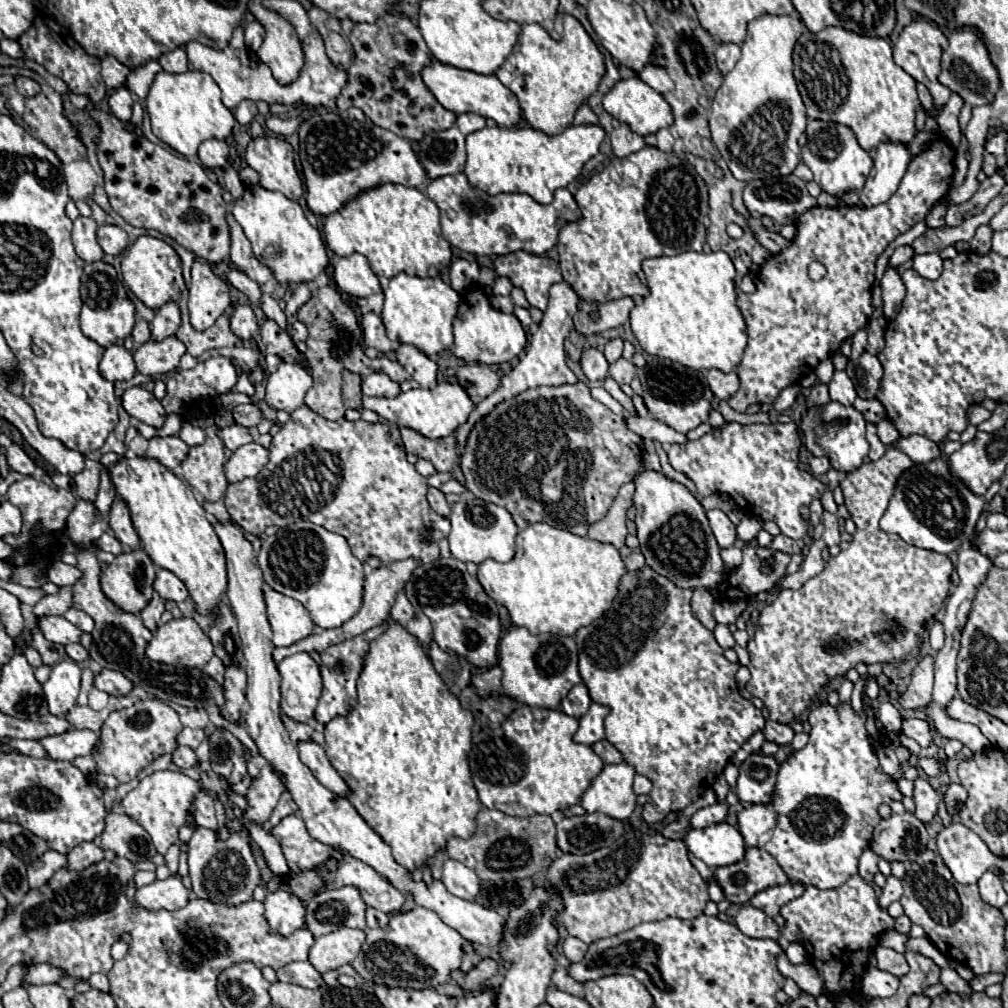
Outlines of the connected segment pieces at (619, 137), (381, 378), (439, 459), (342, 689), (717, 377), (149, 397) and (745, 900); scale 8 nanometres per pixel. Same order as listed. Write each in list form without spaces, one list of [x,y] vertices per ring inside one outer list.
[[[621,124],[621,126],[615,128],[613,134],[611,134],[611,146],[613,146],[615,156],[625,158],[625,156],[629,156],[629,154],[633,154],[633,152],[639,152],[639,150],[645,146],[645,142],[643,142],[643,138],[641,138],[639,134],[635,134],[627,124]]]
[[[373,372],[365,376],[361,382],[361,388],[363,388],[363,394],[367,396],[385,396],[385,398],[393,398],[401,392],[399,384],[381,372]]]
[[[401,426],[399,432],[403,438],[405,450],[417,454],[419,458],[433,462],[437,472],[449,472],[457,466],[457,440],[455,440],[455,436],[431,440],[431,438],[425,438],[423,434],[417,434],[415,430],[409,430],[405,426]]]
[[[381,624],[381,626],[375,626],[351,640],[345,640],[341,644],[335,644],[335,646],[329,646],[323,654],[321,654],[321,676],[323,676],[323,694],[319,698],[319,706],[315,710],[315,718],[321,722],[321,724],[327,724],[331,718],[335,716],[341,716],[341,714],[347,714],[353,706],[355,706],[355,700],[357,700],[357,690],[355,690],[355,682],[359,678],[359,672],[361,672],[361,664],[363,664],[363,656],[367,652],[367,646],[371,640],[375,640],[379,634],[383,634],[387,630],[387,624]]]
[[[711,368],[707,370],[707,382],[713,390],[715,396],[719,396],[721,400],[727,400],[729,396],[733,396],[739,388],[739,378],[737,378],[737,372],[721,372],[717,368]]]
[[[133,386],[133,388],[125,390],[123,408],[129,416],[133,416],[139,422],[149,424],[153,428],[159,428],[167,418],[161,402],[143,386]]]
[[[747,848],[743,860],[715,868],[715,878],[731,904],[749,904],[759,890],[789,880],[775,858],[759,848]]]

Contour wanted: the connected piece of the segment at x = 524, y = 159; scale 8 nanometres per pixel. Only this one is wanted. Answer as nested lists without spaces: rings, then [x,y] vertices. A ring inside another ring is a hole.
[[[595,124],[569,126],[565,132],[547,136],[535,128],[503,128],[485,126],[467,136],[467,164],[465,174],[469,182],[487,194],[525,192],[539,204],[549,204],[557,188],[565,188],[579,174],[583,164],[599,152],[605,130]]]

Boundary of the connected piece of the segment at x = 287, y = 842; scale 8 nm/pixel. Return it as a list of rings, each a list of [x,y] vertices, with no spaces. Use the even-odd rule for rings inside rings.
[[[299,816],[283,818],[271,834],[279,840],[281,850],[287,858],[287,864],[293,870],[309,870],[321,866],[333,852],[331,846],[325,846],[309,836],[305,822]]]

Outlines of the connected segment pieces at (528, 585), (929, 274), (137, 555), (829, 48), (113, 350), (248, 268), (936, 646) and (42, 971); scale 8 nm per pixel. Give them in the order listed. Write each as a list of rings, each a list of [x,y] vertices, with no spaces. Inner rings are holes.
[[[545,522],[529,524],[525,530],[517,534],[515,544],[517,544],[517,552],[511,562],[501,564],[487,558],[485,562],[479,564],[477,580],[497,604],[507,608],[513,624],[527,628],[531,634],[551,632],[559,636],[573,636],[577,628],[589,626],[605,610],[611,608],[611,602],[617,596],[619,578],[627,572],[615,546],[601,544],[591,538],[575,536],[569,530],[559,530]]]
[[[915,254],[913,256],[913,270],[923,278],[937,280],[943,270],[943,260],[939,254]]]
[[[135,550],[117,556],[101,574],[103,594],[123,612],[139,614],[153,596],[155,564],[143,552]]]
[[[827,26],[811,34],[803,32],[793,50],[795,80],[809,120],[825,120],[849,126],[863,150],[875,150],[885,138],[911,142],[917,134],[915,114],[921,106],[917,82],[901,70],[891,56],[891,44]]]
[[[109,346],[103,354],[103,360],[99,362],[99,372],[105,380],[117,382],[117,380],[129,380],[137,372],[131,352],[127,352],[123,346]]]
[[[227,214],[227,222],[231,228],[231,260],[233,260],[233,264],[241,272],[245,272],[249,278],[253,278],[257,284],[265,284],[265,282],[273,280],[273,270],[269,270],[267,266],[261,266],[261,262],[257,262],[257,258],[253,258],[249,240],[245,238],[241,226],[235,222],[235,218],[231,214]]]
[[[935,622],[931,632],[929,632],[929,642],[933,646],[933,650],[941,650],[943,646],[943,624],[941,622]]]
[[[33,964],[25,974],[25,984],[53,984],[65,978],[67,974],[51,964]]]

